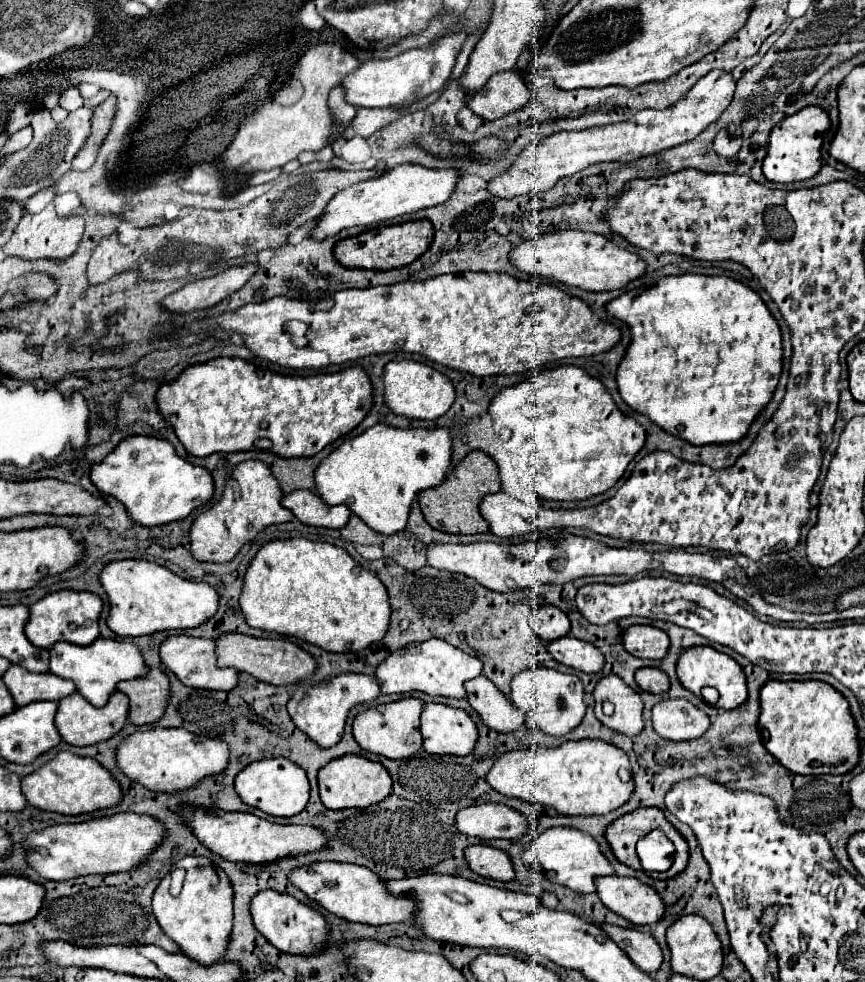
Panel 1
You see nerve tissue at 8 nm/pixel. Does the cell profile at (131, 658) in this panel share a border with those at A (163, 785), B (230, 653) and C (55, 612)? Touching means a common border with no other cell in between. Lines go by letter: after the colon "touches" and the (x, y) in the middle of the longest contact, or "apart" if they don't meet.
A: apart
B: apart
C: touches (74, 643)

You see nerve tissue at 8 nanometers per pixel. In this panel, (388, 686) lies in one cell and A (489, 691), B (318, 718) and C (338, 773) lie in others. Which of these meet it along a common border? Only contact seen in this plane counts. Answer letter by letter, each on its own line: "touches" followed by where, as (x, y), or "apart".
A: touches (466, 681)
B: touches (378, 684)
C: apart

